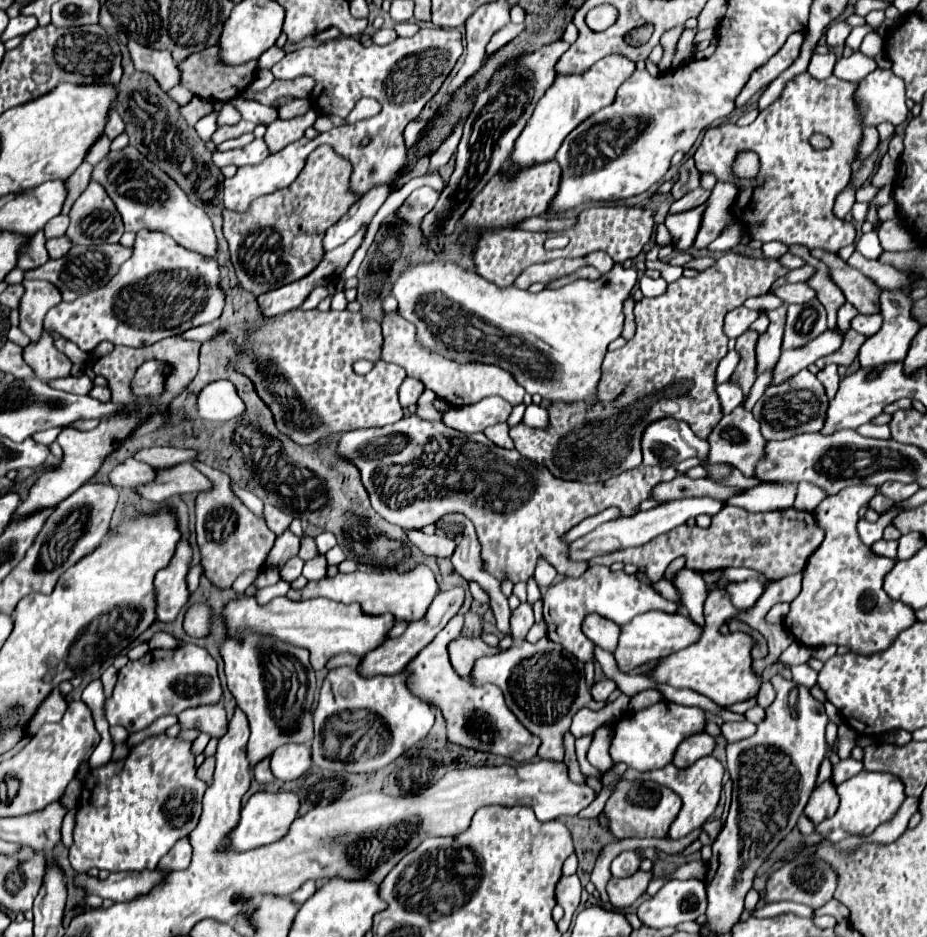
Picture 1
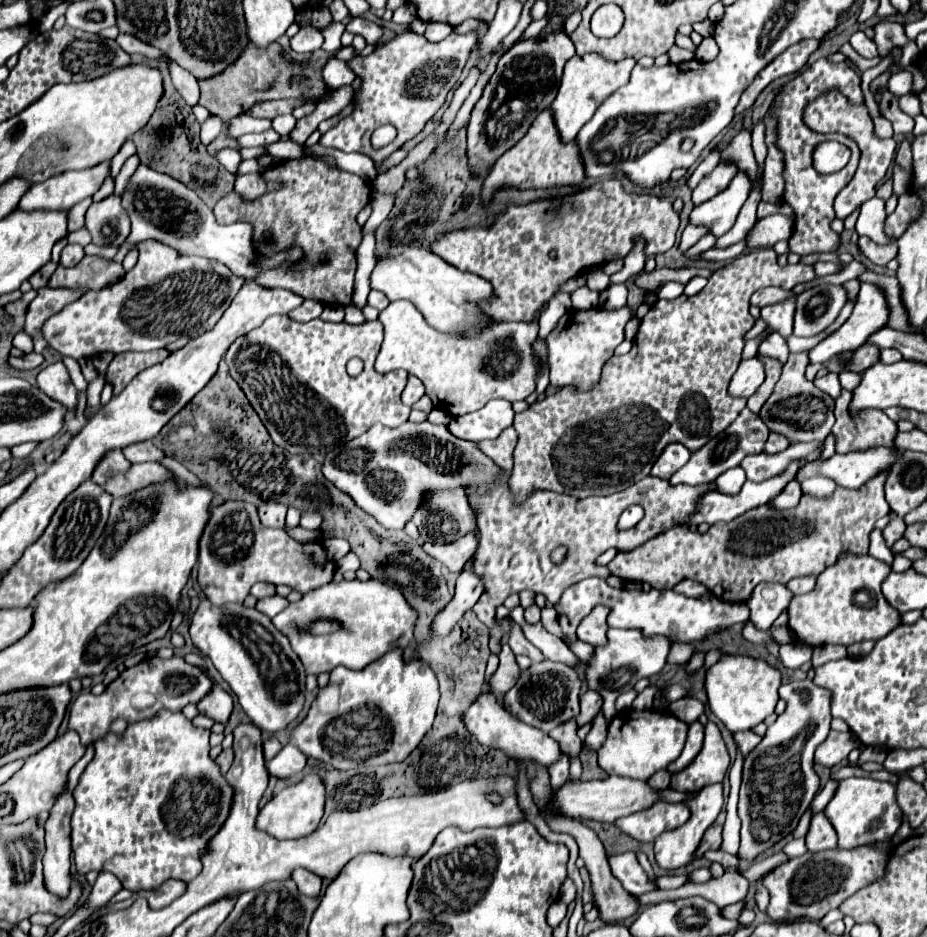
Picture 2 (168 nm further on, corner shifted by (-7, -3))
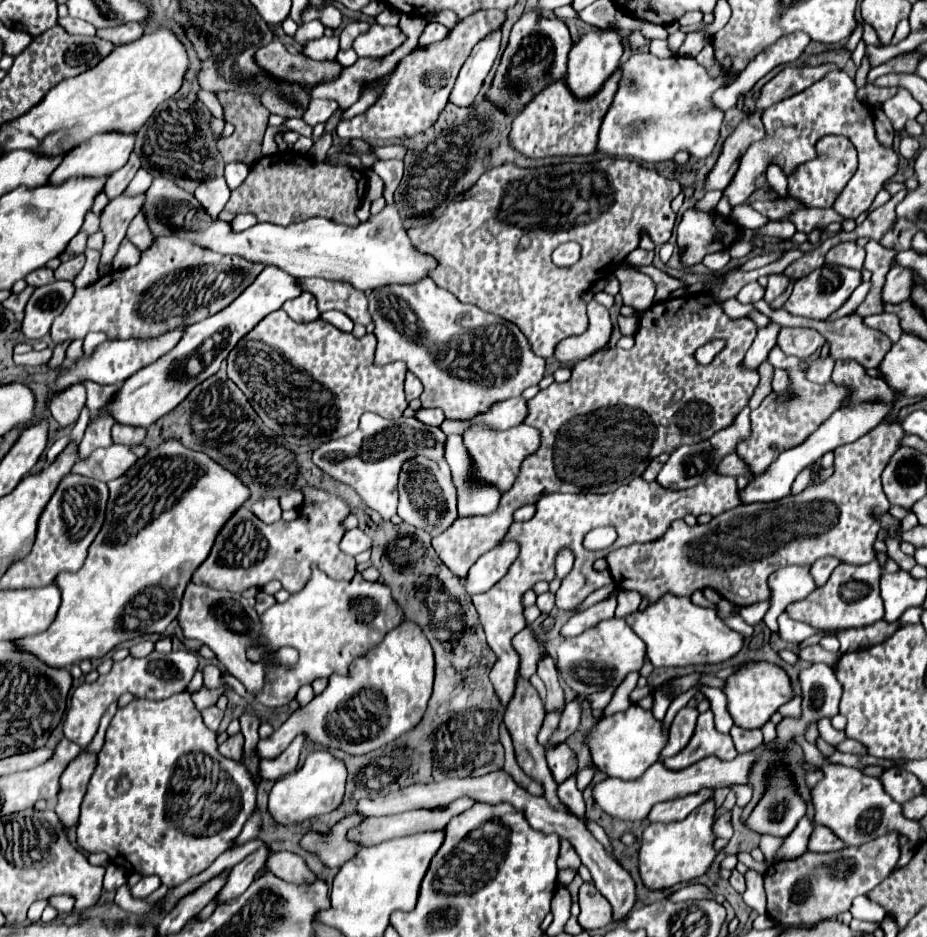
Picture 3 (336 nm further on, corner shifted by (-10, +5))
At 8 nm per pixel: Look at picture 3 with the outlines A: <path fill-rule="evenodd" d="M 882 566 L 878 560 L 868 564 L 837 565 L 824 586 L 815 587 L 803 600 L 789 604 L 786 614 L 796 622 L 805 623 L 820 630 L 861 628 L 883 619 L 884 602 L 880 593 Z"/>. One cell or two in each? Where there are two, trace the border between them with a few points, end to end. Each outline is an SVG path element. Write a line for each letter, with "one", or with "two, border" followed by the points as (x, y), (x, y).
A: one

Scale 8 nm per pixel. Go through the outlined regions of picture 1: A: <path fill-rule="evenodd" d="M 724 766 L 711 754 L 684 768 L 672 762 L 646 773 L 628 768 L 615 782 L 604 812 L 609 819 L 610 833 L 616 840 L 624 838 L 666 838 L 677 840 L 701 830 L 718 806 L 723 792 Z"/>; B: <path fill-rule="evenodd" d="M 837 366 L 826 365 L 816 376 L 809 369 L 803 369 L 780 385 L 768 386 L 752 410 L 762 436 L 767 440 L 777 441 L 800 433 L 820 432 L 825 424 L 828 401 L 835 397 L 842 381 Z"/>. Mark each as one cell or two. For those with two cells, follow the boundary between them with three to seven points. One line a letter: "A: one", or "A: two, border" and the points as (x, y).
A: two, border (621, 777), (652, 779), (668, 786), (679, 797), (679, 812), (670, 824), (668, 833)
B: two, border (816, 375), (824, 388), (829, 400)

